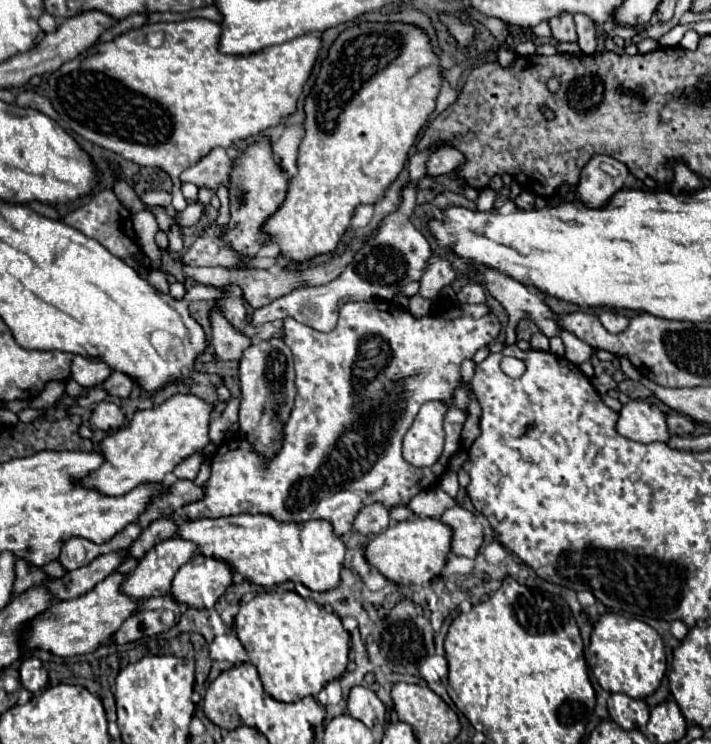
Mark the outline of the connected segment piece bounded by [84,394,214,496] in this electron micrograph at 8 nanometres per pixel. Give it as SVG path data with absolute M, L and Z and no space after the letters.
M174 394L156 408L136 412L126 428L102 442L106 462L84 478L84 484L88 488L98 488L102 494L120 496L140 484L162 482L164 476L170 474L184 458L194 452L202 452L202 448L210 442L208 426L212 410L212 404L194 394Z

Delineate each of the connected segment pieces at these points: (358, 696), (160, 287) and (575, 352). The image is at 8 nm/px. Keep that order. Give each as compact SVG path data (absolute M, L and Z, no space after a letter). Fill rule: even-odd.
M354 686L350 690L346 712L352 718L364 722L368 728L372 728L376 724L386 724L386 708L384 708L382 700L364 686Z
M152 270L152 274L150 274L152 278L148 278L148 282L158 290L158 292L168 292L168 282L166 282L166 272L162 272L162 270Z
M560 332L560 338L562 338L562 342L564 342L564 348L566 348L566 354L564 354L564 358L566 360L570 360L572 364L582 364L582 362L588 362L590 358L592 358L592 354L594 354L594 350L586 344L586 342L582 342L580 338L576 338L572 332Z

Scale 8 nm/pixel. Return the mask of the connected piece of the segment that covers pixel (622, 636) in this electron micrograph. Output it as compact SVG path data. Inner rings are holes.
M614 612L602 614L598 618L598 622L594 624L589 650L592 651L589 666L594 677L603 689L611 693L622 692L622 694L628 694L630 698L642 700L642 698L656 692L656 688L660 686L660 680L666 672L666 654L664 654L664 642L660 638L660 634L652 626L648 626L646 622L640 622L640 620L634 620L634 618L624 618L624 616L614 614Z

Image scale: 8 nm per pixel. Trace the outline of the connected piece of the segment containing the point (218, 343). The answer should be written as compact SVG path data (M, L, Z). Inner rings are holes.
M214 304L208 312L210 328L212 328L212 346L214 346L214 362L238 360L242 352L250 346L250 338L242 332L234 330L234 326L222 316L222 310Z

